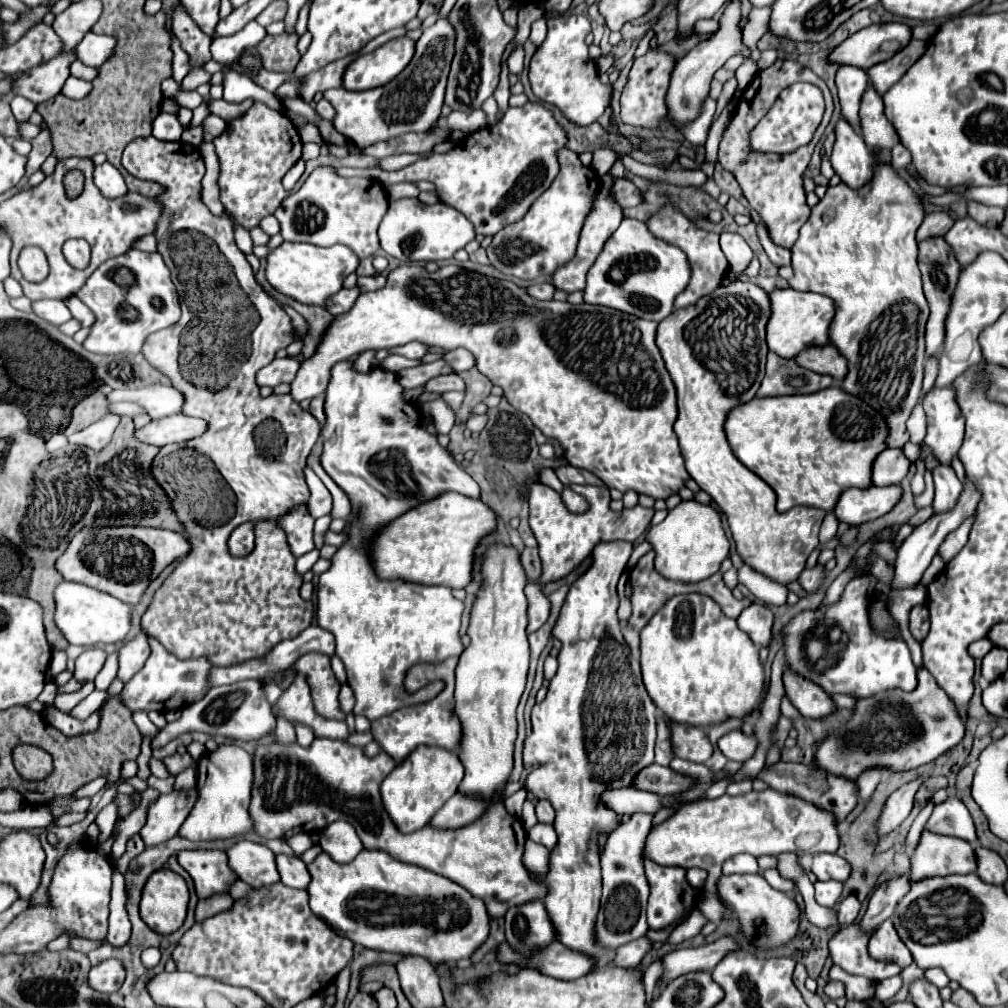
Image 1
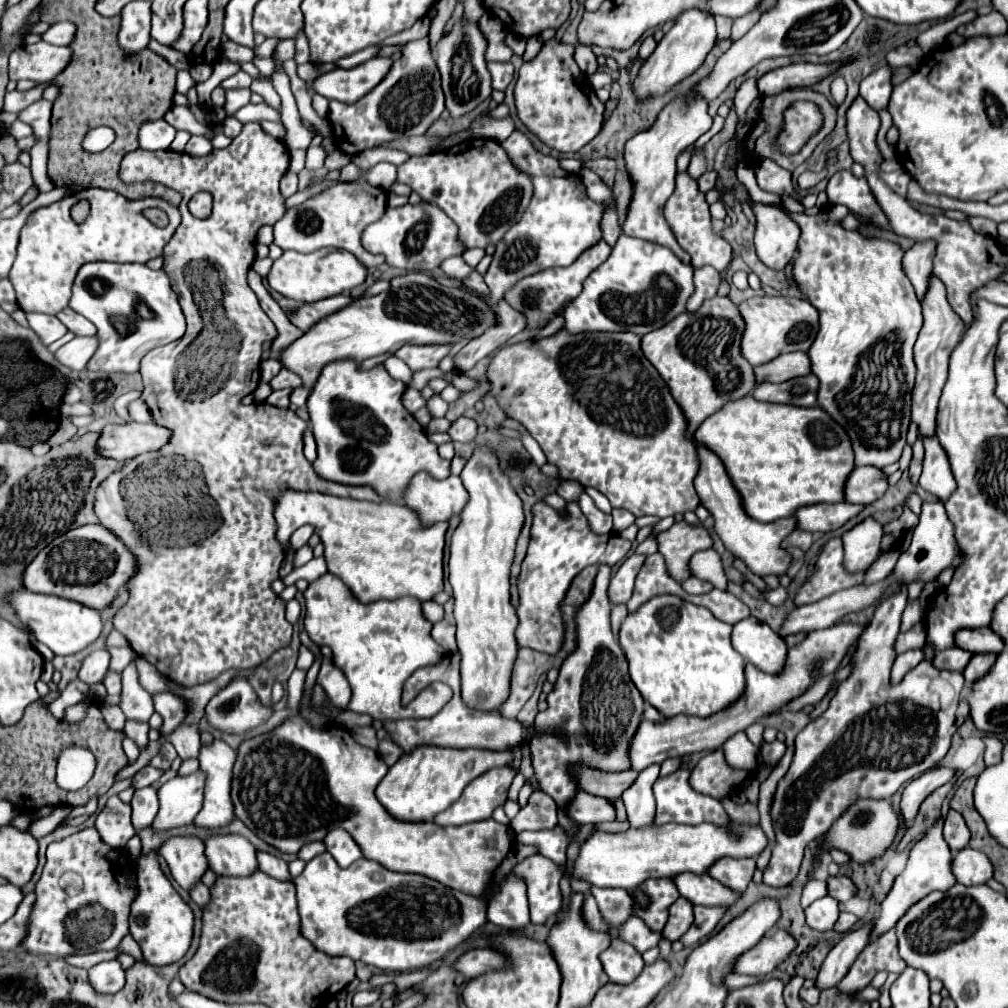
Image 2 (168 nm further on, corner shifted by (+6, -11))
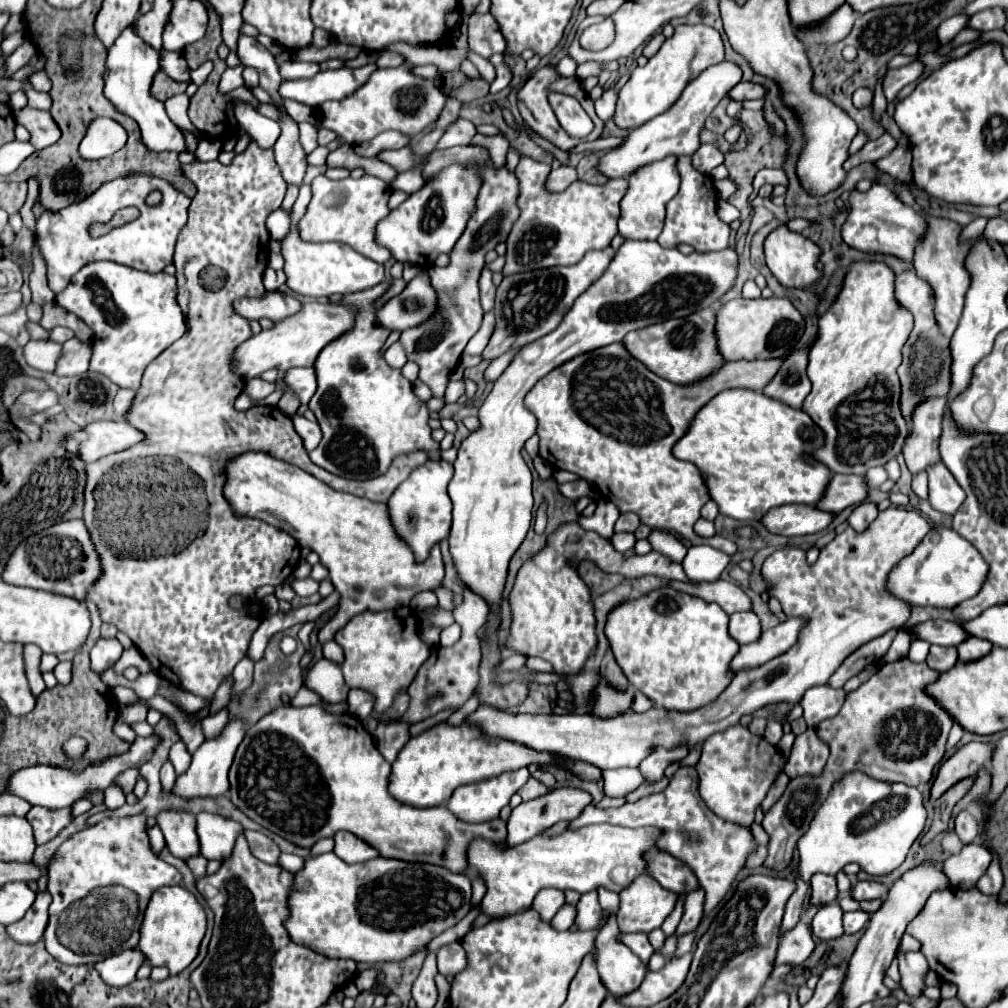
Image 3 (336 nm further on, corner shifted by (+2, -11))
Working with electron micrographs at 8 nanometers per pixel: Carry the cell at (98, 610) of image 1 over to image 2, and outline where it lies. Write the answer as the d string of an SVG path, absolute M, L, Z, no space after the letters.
M20 590L20 592L12 594L10 602L14 604L18 618L36 634L38 642L46 644L58 656L68 656L68 654L76 654L76 652L84 650L86 646L90 646L92 642L96 642L100 638L102 628L104 628L98 610L92 610L74 600Z

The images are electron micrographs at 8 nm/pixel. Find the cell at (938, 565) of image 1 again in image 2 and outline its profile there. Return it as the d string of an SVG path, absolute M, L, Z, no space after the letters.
M916 598L916 600L908 602L908 606L906 606L904 614L902 614L902 628L900 630L906 632L920 620L922 620L922 604L920 604L920 598Z

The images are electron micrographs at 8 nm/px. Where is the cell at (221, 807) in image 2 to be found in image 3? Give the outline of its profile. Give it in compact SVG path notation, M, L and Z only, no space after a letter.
M222 708L220 712L216 714L210 714L202 720L202 728L204 728L204 736L206 738L212 738L212 736L218 736L222 732L222 728L226 726L228 722L228 708Z

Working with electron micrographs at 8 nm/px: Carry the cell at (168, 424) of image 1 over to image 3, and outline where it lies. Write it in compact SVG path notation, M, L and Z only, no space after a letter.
M92 422L86 428L68 434L64 448L84 462L96 462L98 458L130 448L140 440L144 440L144 434L128 422Z

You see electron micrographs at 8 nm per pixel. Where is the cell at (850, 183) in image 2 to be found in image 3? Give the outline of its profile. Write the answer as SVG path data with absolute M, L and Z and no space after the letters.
M874 184L868 192L854 190L850 194L850 204L852 210L842 224L842 240L850 248L872 254L888 254L912 262L916 244L928 232L928 222L912 206L904 204L886 184Z

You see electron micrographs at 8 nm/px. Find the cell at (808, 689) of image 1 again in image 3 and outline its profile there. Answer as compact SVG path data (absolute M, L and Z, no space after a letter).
M736 612L730 616L728 630L738 644L750 644L760 638L760 620L754 612Z

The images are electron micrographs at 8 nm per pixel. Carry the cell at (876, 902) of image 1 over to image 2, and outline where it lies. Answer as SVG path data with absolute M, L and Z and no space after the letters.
M872 922L864 924L856 932L848 932L842 936L842 940L830 950L828 958L822 964L818 980L816 980L816 988L822 990L822 988L836 986L848 974L848 968L852 966L852 962L870 942L868 932L872 932Z

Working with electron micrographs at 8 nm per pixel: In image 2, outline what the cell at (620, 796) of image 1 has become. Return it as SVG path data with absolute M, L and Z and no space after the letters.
M582 790L568 804L566 812L578 824L596 824L596 822L604 822L604 820L614 820L616 818L616 810L614 810L614 804L610 800L592 796L592 794L582 792Z

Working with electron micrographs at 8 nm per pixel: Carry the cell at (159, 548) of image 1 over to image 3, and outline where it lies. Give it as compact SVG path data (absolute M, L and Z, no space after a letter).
M66 520L58 522L50 528L44 528L44 532L36 532L22 540L12 556L8 558L8 564L2 572L2 580L14 586L28 586L38 590L48 590L54 594L70 596L76 600L82 600L86 596L86 590L98 580L100 576L100 560L94 550L94 544L88 536L88 530L82 520Z

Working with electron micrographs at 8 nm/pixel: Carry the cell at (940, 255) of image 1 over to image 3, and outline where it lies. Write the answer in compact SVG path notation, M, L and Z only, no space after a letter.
M930 398L914 410L912 414L914 432L902 448L906 466L912 474L926 472L926 468L940 462L938 442L942 436L944 410L946 398Z

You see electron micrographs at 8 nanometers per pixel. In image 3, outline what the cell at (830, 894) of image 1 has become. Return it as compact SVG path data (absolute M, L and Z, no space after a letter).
M826 904L824 908L818 910L818 914L812 920L812 932L820 940L834 940L844 934L842 928L842 908L834 904Z

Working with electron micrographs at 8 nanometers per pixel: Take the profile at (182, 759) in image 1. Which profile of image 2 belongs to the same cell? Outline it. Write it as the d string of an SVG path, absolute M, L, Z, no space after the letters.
M144 766L134 778L132 778L132 782L134 782L134 788L144 788L144 786L152 786L160 776L164 774L164 770L158 770L158 768L154 768L154 766Z

